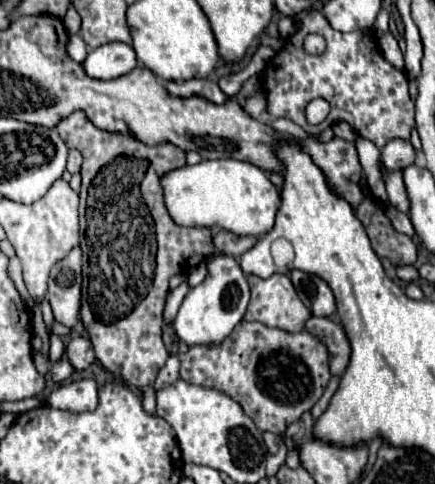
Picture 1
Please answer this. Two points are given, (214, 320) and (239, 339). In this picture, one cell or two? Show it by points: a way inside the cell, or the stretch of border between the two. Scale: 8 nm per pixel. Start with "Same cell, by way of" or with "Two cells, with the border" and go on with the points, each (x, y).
Two cells, with the border (185, 347), (204, 344), (211, 347), (213, 345), (220, 345), (221, 341), (224, 341), (225, 337), (228, 337), (233, 332), (237, 323), (243, 320)

